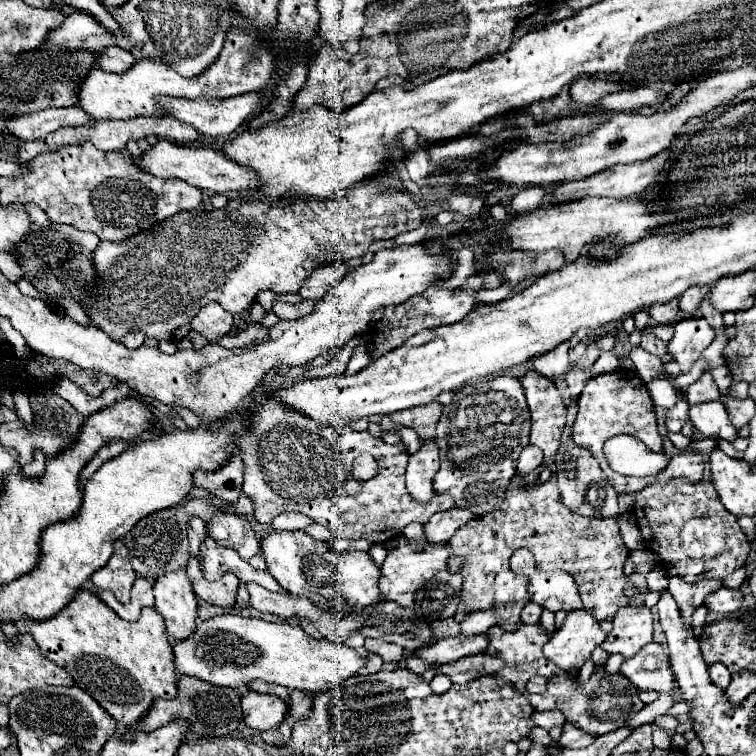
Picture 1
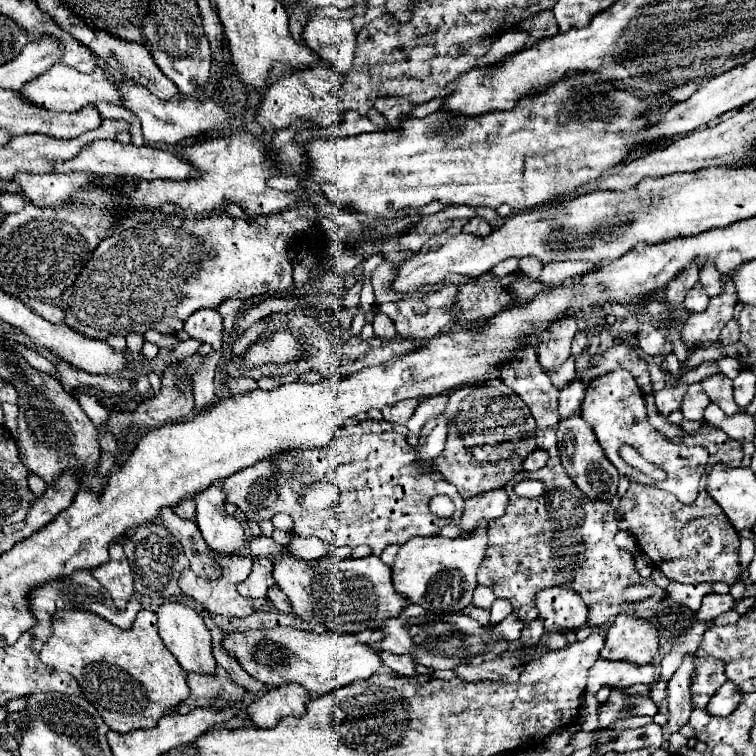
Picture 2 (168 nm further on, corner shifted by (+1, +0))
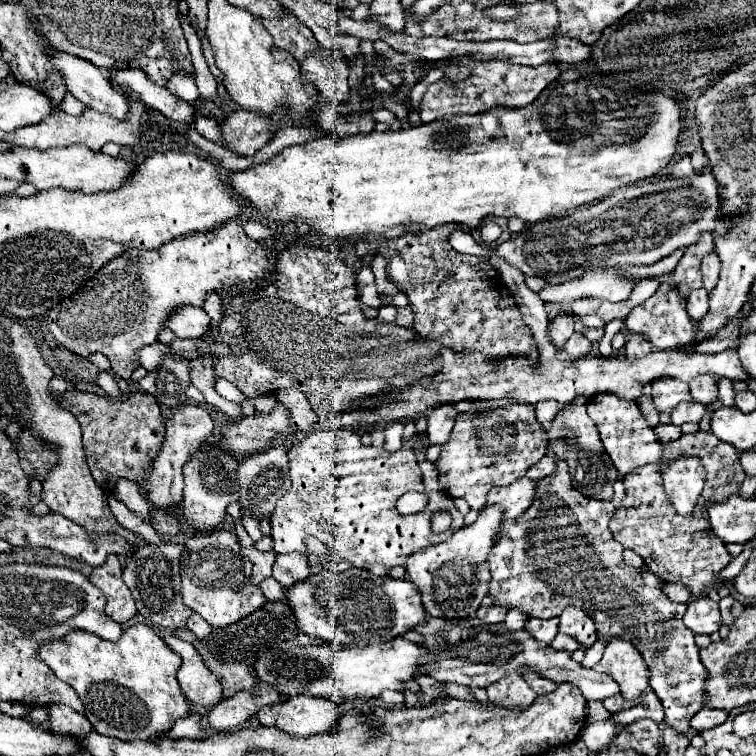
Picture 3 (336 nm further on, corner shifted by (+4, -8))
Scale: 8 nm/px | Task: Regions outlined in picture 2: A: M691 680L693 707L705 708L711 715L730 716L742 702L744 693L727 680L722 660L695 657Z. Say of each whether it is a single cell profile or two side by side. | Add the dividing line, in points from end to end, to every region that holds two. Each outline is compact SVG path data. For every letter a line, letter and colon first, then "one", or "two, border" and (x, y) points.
A: two, border (727, 681), (711, 696), (705, 707)

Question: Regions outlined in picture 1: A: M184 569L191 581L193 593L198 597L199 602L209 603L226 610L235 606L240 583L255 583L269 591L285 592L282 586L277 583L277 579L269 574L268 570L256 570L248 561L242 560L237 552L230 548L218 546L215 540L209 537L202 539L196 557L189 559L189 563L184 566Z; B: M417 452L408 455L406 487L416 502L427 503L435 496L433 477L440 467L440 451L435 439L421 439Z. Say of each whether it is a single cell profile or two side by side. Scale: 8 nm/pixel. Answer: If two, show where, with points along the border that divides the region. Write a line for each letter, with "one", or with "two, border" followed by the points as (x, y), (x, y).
A: two, border (197, 557), (200, 571), (207, 579), (215, 580), (229, 573), (240, 582)
B: one

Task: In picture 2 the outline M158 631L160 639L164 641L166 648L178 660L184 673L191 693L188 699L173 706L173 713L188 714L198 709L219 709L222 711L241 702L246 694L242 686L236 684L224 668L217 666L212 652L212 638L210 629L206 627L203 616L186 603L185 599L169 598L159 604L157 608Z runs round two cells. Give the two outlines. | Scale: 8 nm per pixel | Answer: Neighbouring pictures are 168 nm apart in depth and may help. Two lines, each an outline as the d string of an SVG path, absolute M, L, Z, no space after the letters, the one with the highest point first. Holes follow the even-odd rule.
M169 598L159 604L157 608L158 631L160 639L166 648L178 660L185 674L200 673L206 675L214 673L216 660L212 652L212 638L210 629L206 627L203 616L186 603L185 599Z
M217 665L214 673L187 673L186 682L191 690L190 697L173 706L172 712L175 714L188 714L198 708L222 711L235 705L235 702L241 702L246 694L246 690Z

